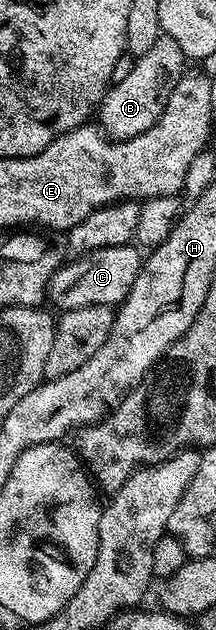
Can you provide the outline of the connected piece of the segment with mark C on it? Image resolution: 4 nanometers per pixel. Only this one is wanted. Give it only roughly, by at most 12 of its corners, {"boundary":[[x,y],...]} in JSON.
{"boundary":[[135,244],[95,249],[48,279],[57,310],[119,306],[144,257]]}

